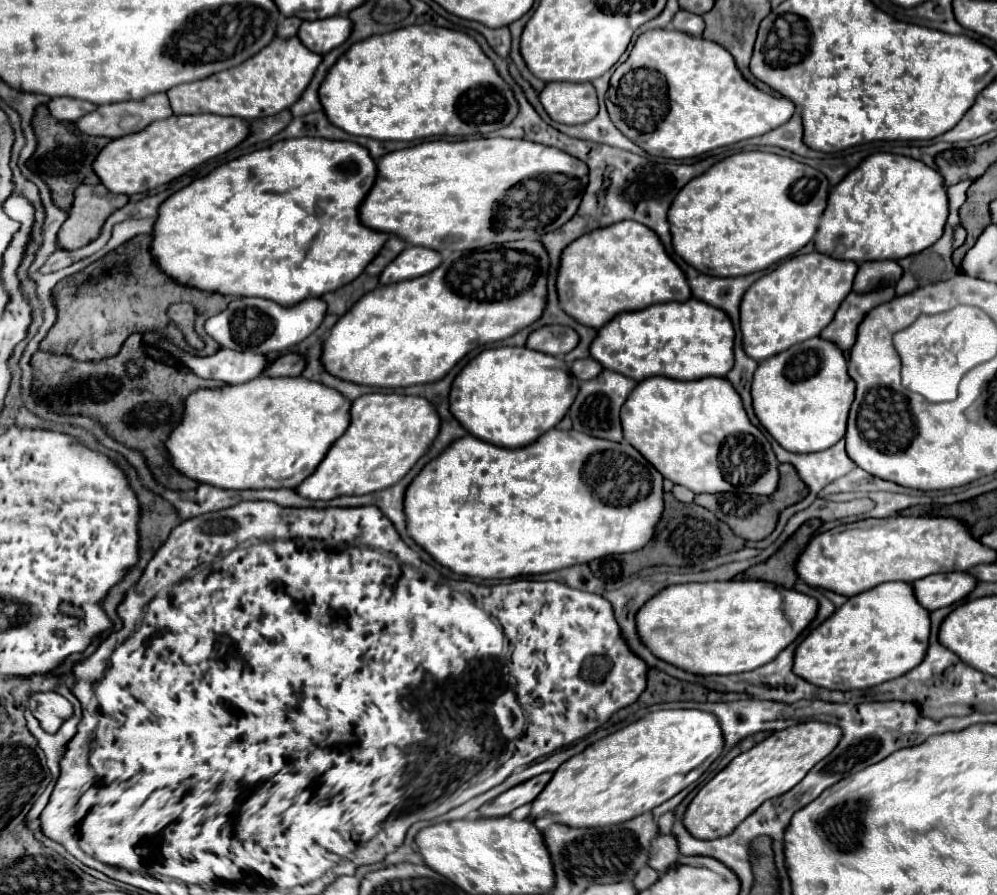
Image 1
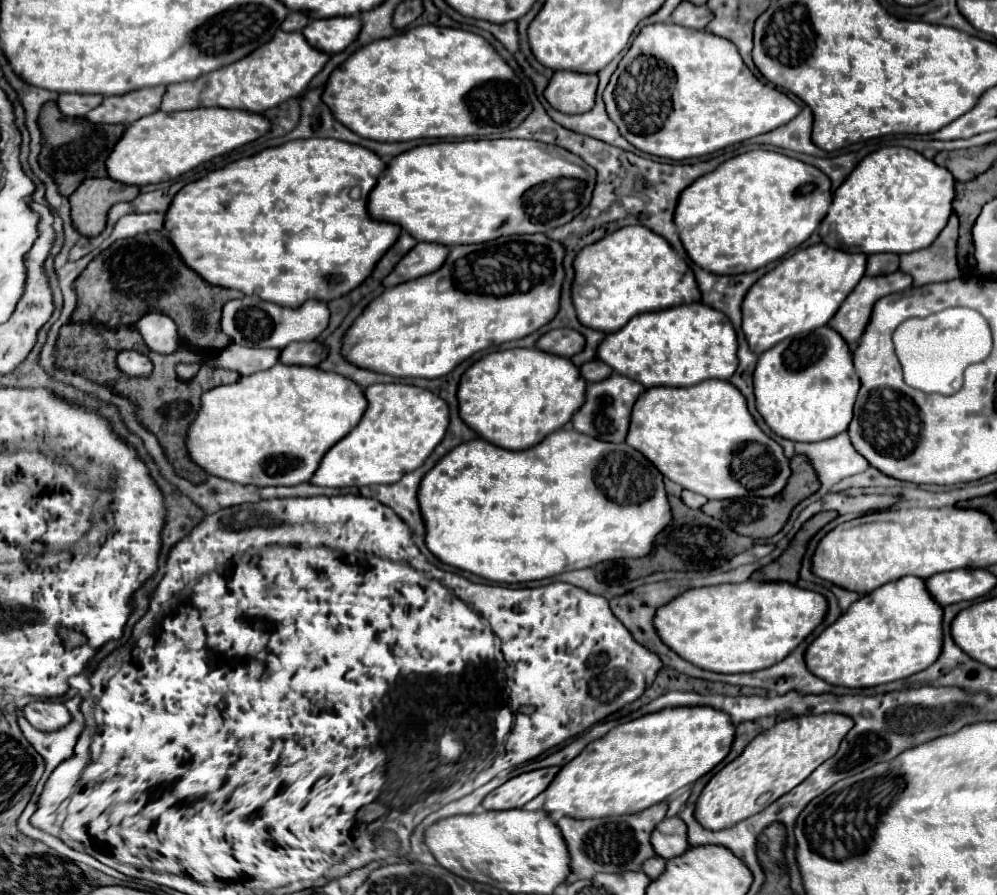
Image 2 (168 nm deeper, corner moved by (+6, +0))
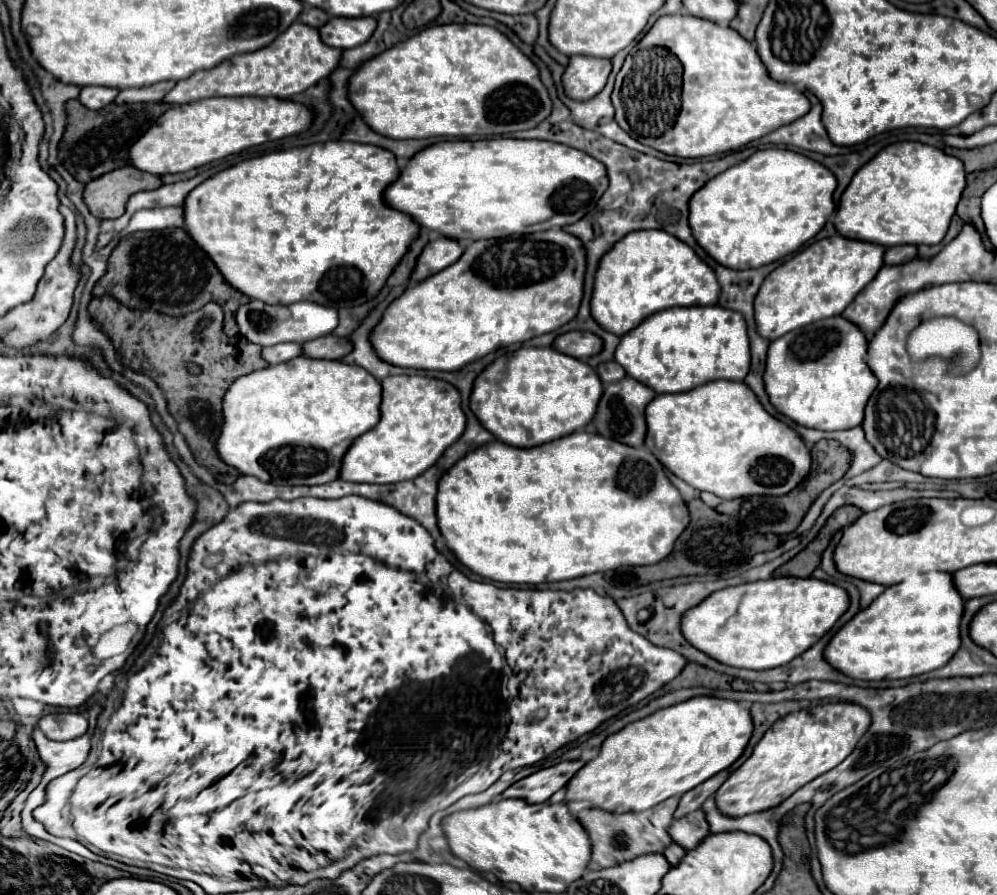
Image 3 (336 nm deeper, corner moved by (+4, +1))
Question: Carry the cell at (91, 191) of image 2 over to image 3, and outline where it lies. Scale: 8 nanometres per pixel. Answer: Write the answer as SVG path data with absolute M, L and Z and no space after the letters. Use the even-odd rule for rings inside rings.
M122 167L90 181L82 197L96 219L118 219L132 193L158 189L160 185L160 177L142 173L134 167Z

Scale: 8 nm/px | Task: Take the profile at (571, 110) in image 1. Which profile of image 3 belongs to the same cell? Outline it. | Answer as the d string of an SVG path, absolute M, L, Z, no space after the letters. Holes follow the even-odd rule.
M570 57L562 75L564 93L574 101L588 101L604 89L612 63L592 57Z

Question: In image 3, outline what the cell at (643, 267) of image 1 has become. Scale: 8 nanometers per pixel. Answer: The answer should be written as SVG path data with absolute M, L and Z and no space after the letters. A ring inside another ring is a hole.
M634 231L622 237L598 263L590 313L594 321L622 337L642 319L670 307L716 305L718 281L714 271L682 241L658 231Z

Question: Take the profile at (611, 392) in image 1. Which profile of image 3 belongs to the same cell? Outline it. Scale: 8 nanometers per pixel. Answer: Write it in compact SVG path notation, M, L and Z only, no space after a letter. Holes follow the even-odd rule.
M624 377L622 381L604 385L604 393L598 403L598 411L592 419L592 425L602 437L616 439L620 443L632 445L632 447L642 447L644 445L644 435L646 435L646 421L644 421L644 409L652 401L656 393L642 385L640 381L634 381L632 377Z

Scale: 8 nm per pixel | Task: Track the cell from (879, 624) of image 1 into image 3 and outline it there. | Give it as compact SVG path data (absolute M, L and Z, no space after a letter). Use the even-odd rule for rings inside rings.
M914 573L902 583L886 587L866 609L858 611L824 649L824 659L840 673L860 681L904 679L940 669L960 649L960 617L964 599L956 591L950 573Z

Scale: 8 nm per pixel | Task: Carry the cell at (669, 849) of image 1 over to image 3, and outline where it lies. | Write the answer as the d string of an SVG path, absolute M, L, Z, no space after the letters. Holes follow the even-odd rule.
M694 811L682 819L674 819L668 827L668 835L672 843L680 845L684 851L694 849L704 837L708 837L708 825L702 817L702 811Z

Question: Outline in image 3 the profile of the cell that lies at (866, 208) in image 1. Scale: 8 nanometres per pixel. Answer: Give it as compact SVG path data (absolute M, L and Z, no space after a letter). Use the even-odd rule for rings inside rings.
M918 141L892 143L856 171L850 185L840 197L838 211L834 217L834 227L846 239L868 241L882 247L936 245L942 241L942 237L948 231L950 219L956 213L956 205L960 201L964 185L966 185L966 173L956 157L944 155L940 149Z

